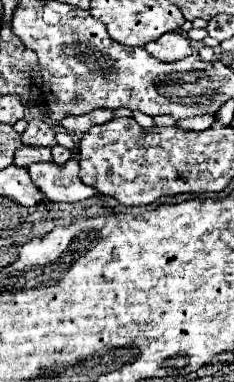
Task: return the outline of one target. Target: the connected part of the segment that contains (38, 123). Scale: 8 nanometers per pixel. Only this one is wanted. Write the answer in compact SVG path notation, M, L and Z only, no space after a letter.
M32 119L22 135L24 145L38 145L38 147L54 147L56 143L56 129L42 119Z

